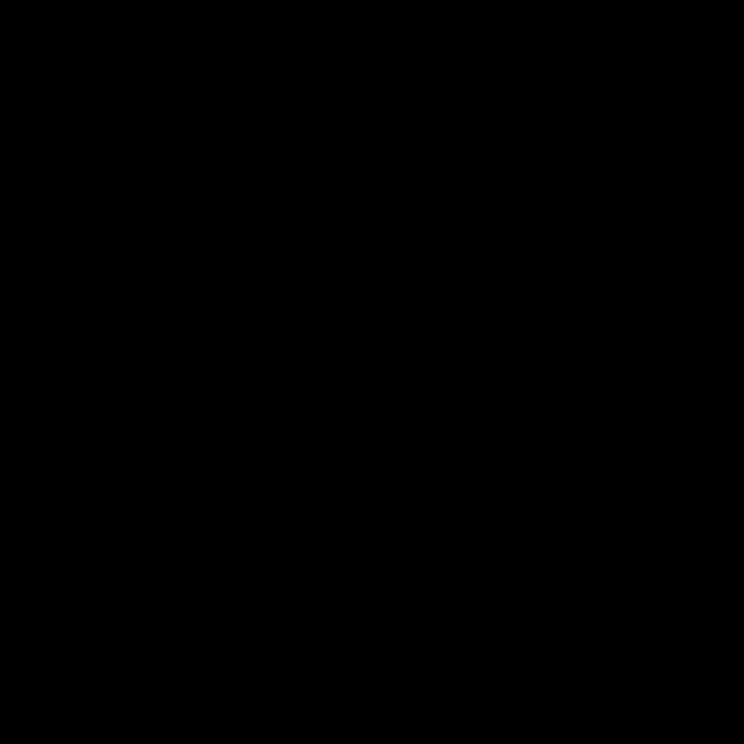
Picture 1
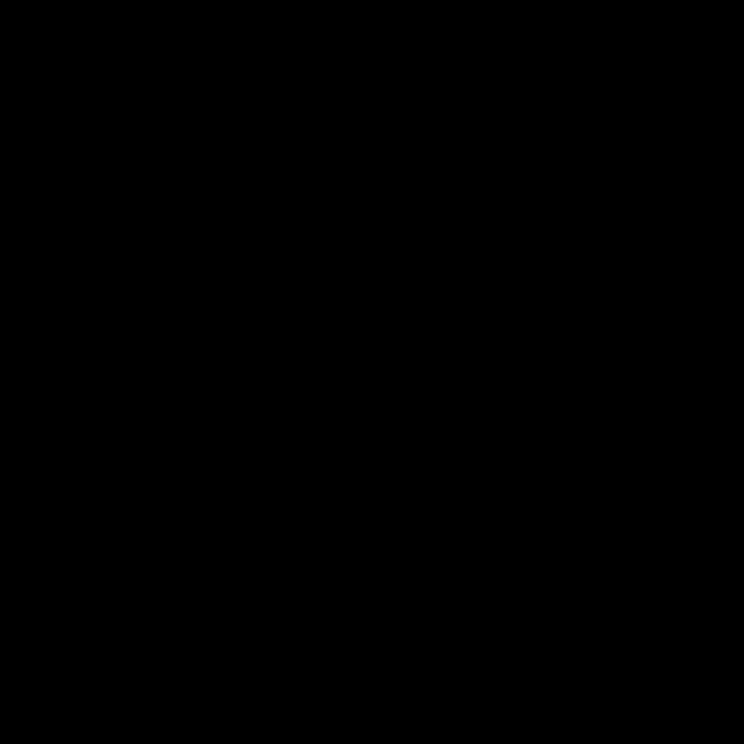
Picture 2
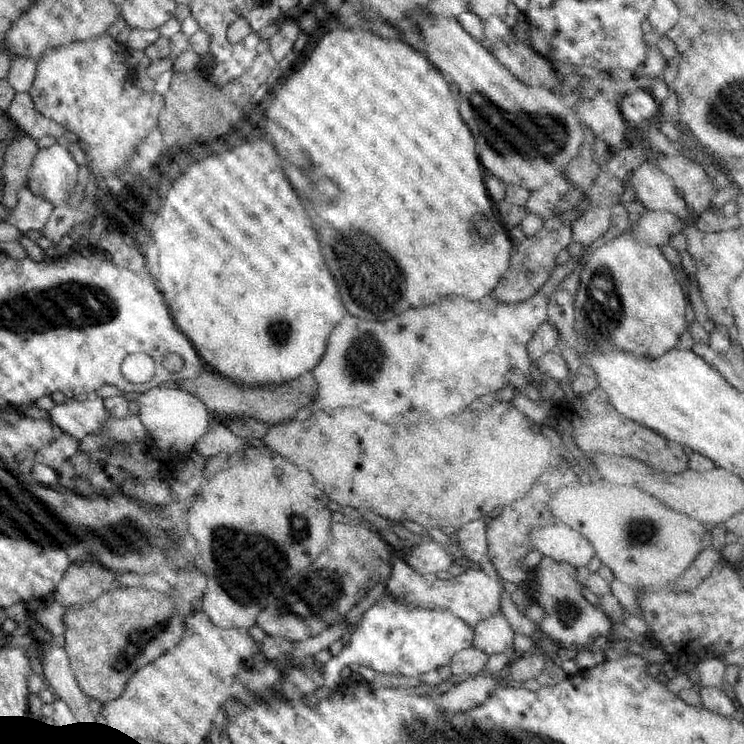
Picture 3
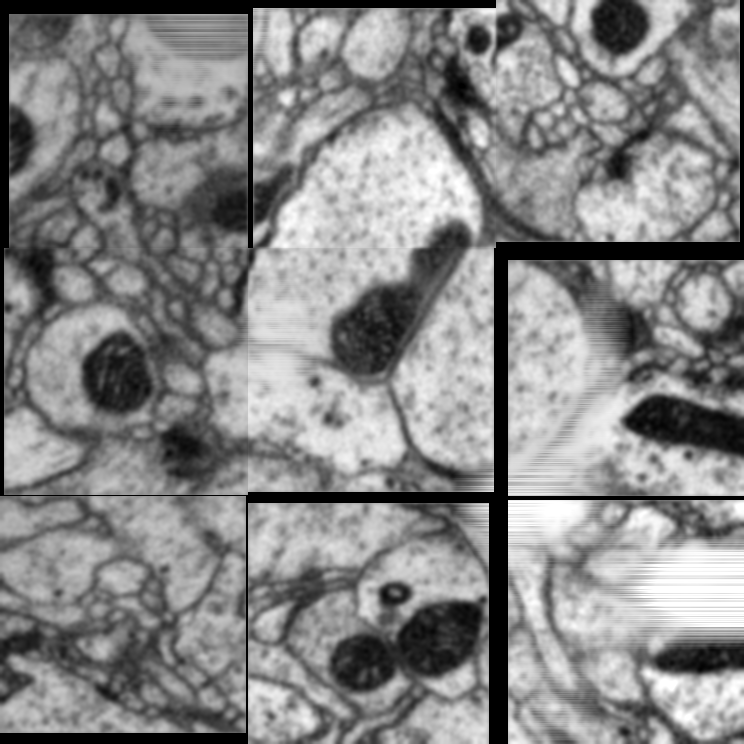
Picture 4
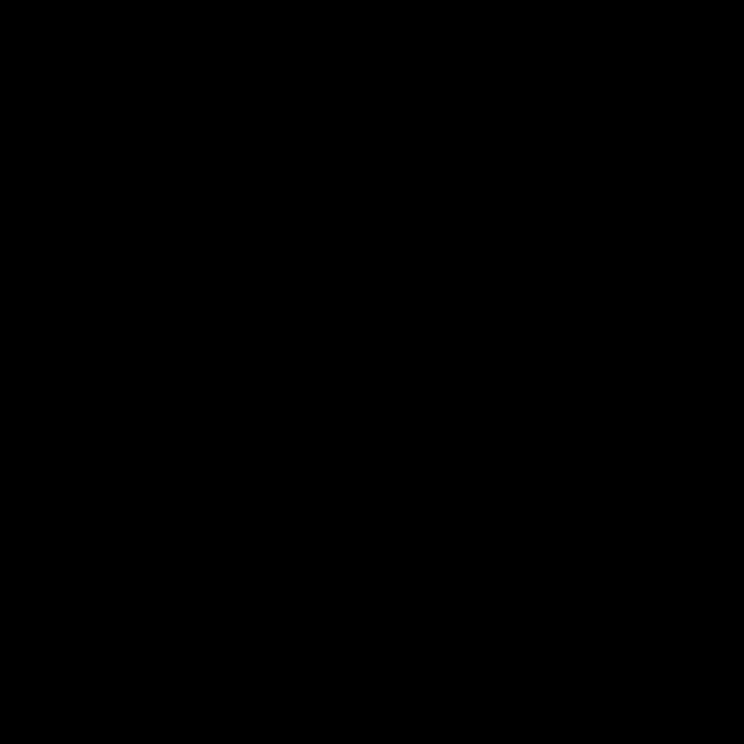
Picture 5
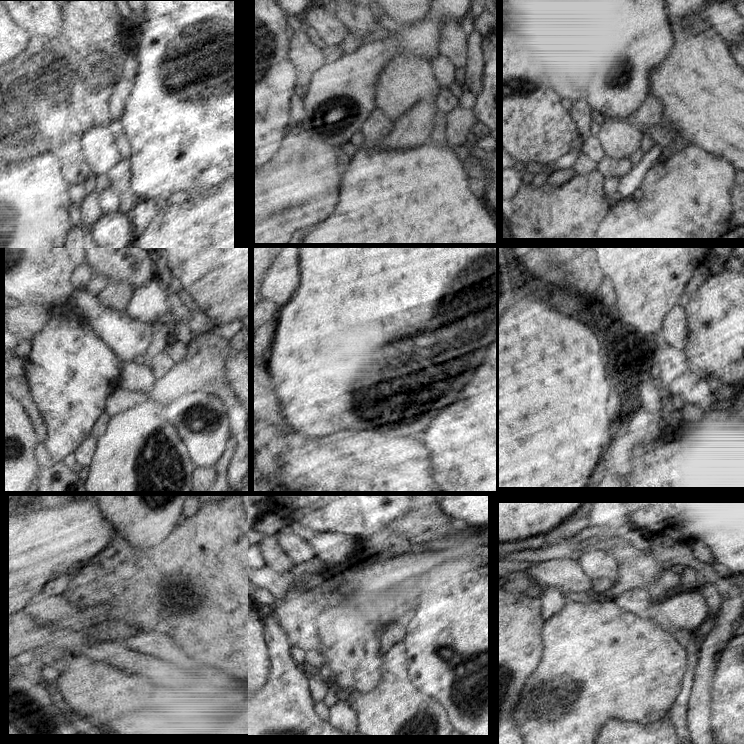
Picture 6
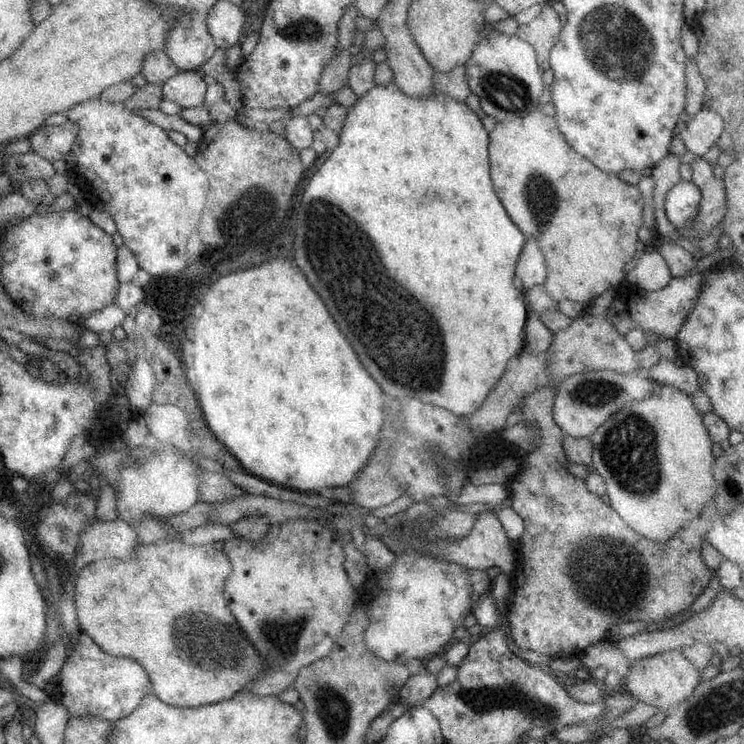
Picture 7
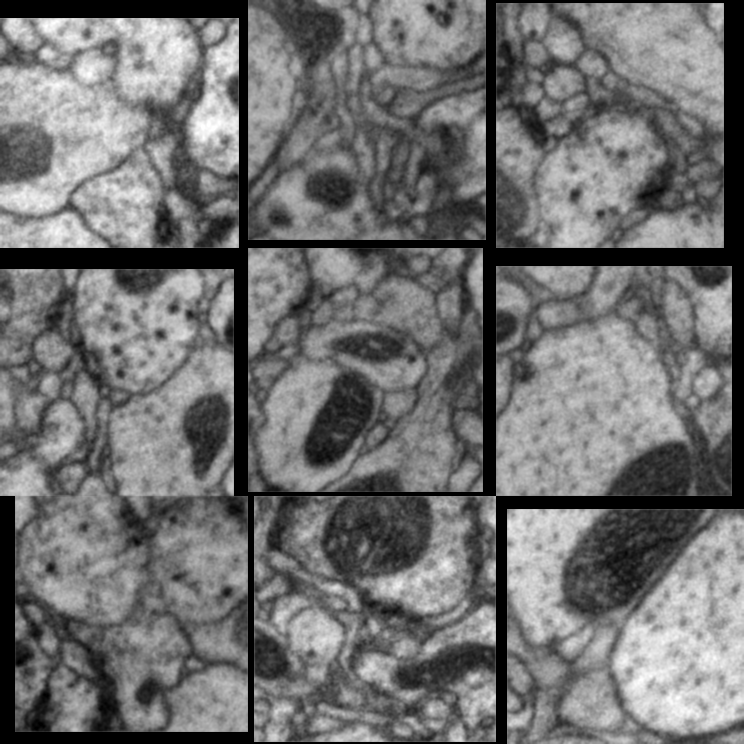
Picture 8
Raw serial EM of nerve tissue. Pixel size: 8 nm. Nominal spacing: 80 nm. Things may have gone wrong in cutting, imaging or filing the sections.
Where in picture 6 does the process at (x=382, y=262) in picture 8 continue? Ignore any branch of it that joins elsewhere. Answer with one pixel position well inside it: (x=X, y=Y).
(x=130, y=339)

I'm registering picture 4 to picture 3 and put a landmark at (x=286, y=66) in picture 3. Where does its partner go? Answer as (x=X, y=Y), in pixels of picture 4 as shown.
(x=466, y=153)

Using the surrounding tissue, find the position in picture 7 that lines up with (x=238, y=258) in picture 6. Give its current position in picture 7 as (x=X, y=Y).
(x=579, y=244)

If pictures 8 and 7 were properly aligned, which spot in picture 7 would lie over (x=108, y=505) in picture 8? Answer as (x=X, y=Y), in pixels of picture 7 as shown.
(x=390, y=543)

